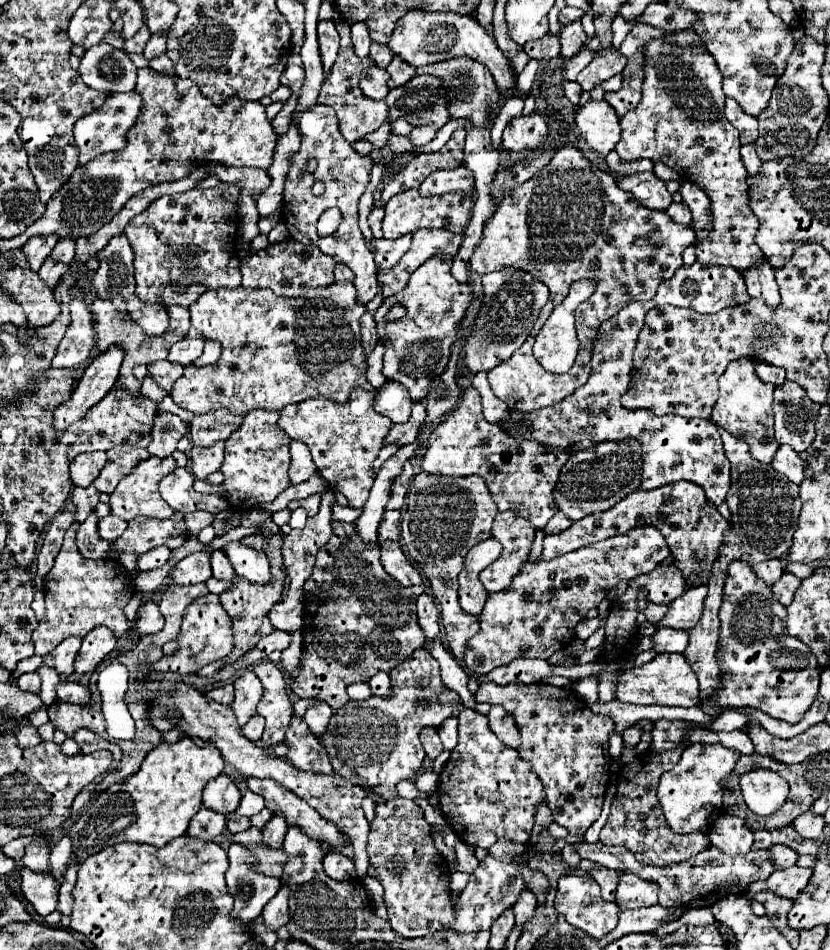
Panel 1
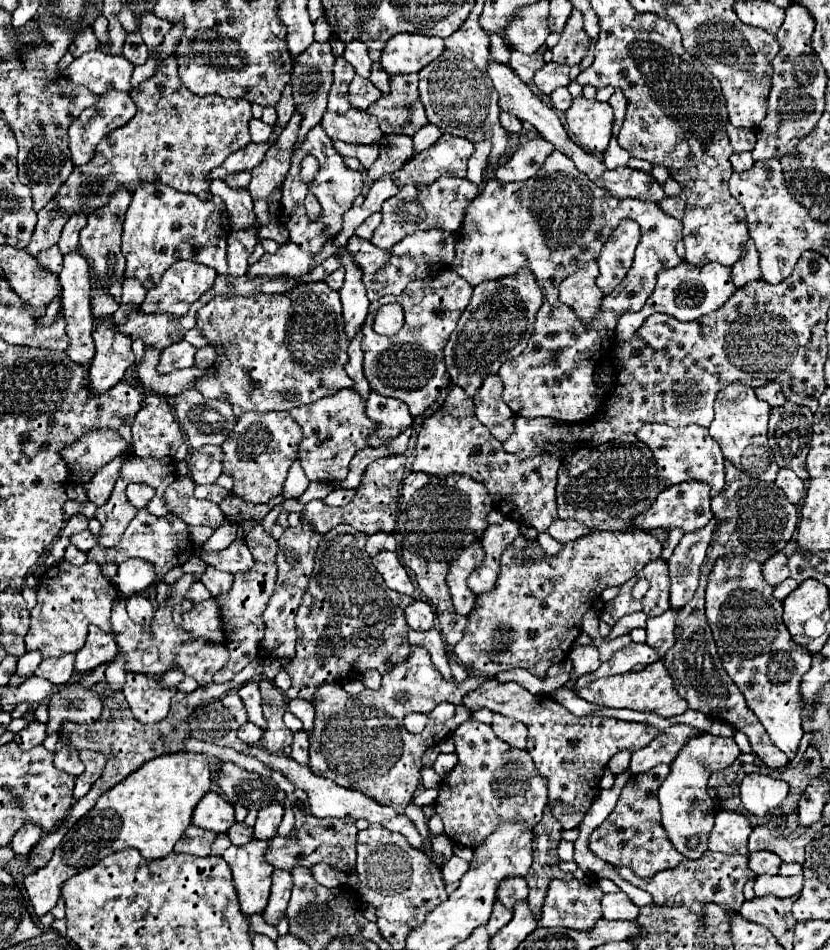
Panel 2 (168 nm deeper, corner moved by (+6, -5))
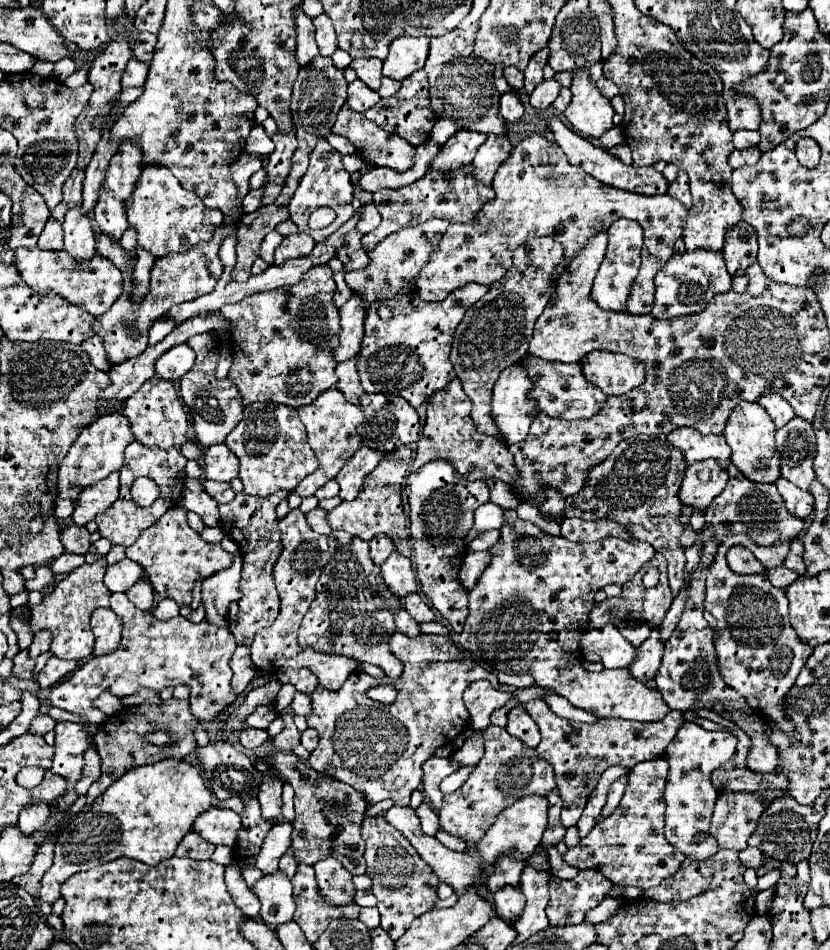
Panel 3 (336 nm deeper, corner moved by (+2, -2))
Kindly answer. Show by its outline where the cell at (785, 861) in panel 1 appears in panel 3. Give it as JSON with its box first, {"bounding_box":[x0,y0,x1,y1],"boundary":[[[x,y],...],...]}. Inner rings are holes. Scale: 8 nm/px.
{"bounding_box":[739,846,763,870],"boundary":[[[749,846],[749,848],[745,848],[745,850],[739,852],[739,862],[741,862],[745,868],[757,870],[757,868],[763,864],[763,854],[761,854],[761,850]]]}

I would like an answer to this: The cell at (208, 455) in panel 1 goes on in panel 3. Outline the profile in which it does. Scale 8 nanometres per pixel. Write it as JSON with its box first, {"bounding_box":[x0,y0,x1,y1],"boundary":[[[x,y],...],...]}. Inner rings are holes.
{"bounding_box":[203,444,239,482],"boundary":[[[213,444],[205,448],[203,474],[207,480],[231,482],[239,474],[239,460],[225,444]]]}

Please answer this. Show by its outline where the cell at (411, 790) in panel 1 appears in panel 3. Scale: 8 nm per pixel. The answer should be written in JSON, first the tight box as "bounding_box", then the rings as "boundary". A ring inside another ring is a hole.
{"bounding_box":[441,764,475,794],"boundary":[[[473,764],[473,766],[459,768],[457,772],[449,774],[447,778],[443,778],[443,782],[441,782],[441,792],[443,792],[443,794],[451,794],[451,792],[455,792],[455,790],[469,778],[469,774],[471,774],[473,770],[475,770],[475,764]]]}

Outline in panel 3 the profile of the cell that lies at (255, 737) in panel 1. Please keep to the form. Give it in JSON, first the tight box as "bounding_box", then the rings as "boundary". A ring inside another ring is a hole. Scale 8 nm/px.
{"bounding_box":[239,728,269,748],"boundary":[[[245,728],[239,734],[239,742],[243,748],[257,748],[261,744],[265,744],[269,740],[269,734],[265,730],[257,730],[257,728]]]}

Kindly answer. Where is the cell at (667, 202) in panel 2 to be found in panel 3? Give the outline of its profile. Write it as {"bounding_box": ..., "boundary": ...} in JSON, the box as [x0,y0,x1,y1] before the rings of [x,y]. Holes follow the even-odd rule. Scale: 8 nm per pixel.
{"bounding_box":[667,170,691,208],"boundary":[[[679,170],[679,174],[677,174],[677,178],[669,184],[669,190],[667,190],[667,194],[669,196],[673,196],[673,198],[677,198],[685,208],[689,208],[691,206],[691,192],[689,192],[689,178],[687,178],[687,174],[683,172],[683,170]]]}

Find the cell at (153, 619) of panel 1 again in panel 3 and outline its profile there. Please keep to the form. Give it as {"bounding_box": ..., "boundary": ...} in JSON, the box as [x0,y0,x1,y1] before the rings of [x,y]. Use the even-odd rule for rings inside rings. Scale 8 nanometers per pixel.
{"bounding_box":[127,580,155,610],"boundary":[[[137,580],[127,592],[127,598],[139,608],[139,610],[153,610],[153,602],[155,602],[155,592],[153,592],[153,586],[149,580]]]}

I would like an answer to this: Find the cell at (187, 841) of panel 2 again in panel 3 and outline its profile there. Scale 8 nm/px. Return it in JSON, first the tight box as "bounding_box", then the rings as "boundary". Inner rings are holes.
{"bounding_box":[175,832,215,860],"boundary":[[[189,832],[177,846],[175,856],[191,858],[191,860],[209,860],[213,850],[215,846],[209,846],[209,842],[205,842],[201,836],[197,836],[195,832]]]}

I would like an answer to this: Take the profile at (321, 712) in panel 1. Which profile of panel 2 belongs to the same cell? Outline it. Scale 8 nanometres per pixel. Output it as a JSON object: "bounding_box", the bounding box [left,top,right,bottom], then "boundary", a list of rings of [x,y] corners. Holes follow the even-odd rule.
{"bounding_box":[289,699,315,733],"boundary":[[[293,699],[289,701],[289,711],[303,721],[303,729],[307,733],[313,731],[313,719],[315,719],[315,707],[311,701],[305,699]]]}

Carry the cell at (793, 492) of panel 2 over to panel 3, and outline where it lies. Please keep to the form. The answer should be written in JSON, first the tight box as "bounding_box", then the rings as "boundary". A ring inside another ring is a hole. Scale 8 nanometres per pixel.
{"bounding_box":[775,478,813,520],"boundary":[[[779,478],[775,484],[777,484],[779,494],[783,496],[787,510],[797,518],[807,520],[813,512],[813,496],[805,490],[797,490],[797,486],[789,484],[785,478]]]}

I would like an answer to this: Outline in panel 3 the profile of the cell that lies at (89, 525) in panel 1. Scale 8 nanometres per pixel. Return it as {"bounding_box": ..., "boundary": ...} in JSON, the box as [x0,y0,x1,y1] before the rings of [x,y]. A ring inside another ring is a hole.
{"bounding_box":[47,554,85,574],"boundary":[[[63,554],[61,558],[57,558],[57,560],[49,562],[47,566],[49,566],[49,570],[51,570],[53,574],[67,574],[67,572],[71,572],[71,570],[79,568],[83,562],[85,562],[85,560],[83,560],[83,556],[75,556],[75,554]]]}

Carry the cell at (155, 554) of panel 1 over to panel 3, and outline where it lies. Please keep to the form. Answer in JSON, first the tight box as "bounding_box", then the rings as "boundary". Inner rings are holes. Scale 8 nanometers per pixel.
{"bounding_box":[105,558,143,592],"boundary":[[[123,558],[107,566],[105,586],[109,586],[111,592],[127,592],[141,576],[143,576],[143,570],[133,560]]]}

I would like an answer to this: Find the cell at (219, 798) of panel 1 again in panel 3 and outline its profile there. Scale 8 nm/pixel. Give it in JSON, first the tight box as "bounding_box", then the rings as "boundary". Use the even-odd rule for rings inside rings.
{"bounding_box":[193,808,241,846],"boundary":[[[209,808],[205,814],[199,814],[193,830],[207,842],[215,846],[235,846],[237,832],[241,828],[241,816],[231,812],[231,810],[221,810],[221,808]]]}

